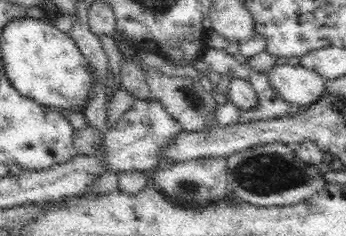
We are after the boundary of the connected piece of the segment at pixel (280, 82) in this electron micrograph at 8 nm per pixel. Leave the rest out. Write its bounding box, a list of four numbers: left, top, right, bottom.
[266,63,328,108]

